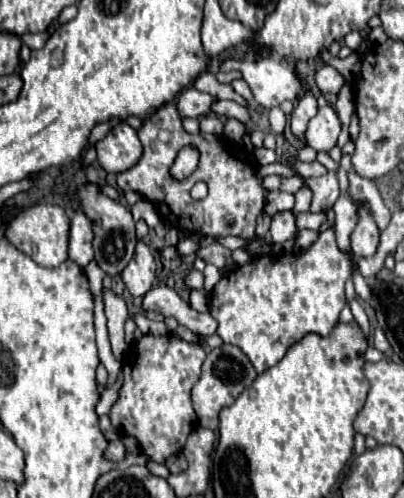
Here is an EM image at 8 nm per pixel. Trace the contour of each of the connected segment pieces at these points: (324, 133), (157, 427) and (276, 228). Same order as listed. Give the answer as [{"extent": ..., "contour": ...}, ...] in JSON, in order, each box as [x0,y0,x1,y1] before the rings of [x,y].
[{"extent":[305,105,341,151],"contour":[[[325,105],[325,107],[319,107],[317,117],[309,121],[305,131],[305,143],[315,151],[329,151],[331,147],[337,145],[339,133],[341,133],[339,117],[329,105]]]},{"extent":[109,333,205,463],"contour":[[[167,333],[161,337],[143,335],[141,341],[133,343],[127,351],[127,357],[123,361],[125,381],[123,381],[119,399],[113,405],[109,417],[111,417],[115,431],[121,435],[135,437],[139,441],[143,453],[147,453],[151,457],[151,461],[155,461],[155,463],[165,463],[167,457],[179,453],[187,441],[187,435],[193,431],[197,415],[191,405],[191,389],[199,381],[203,359],[205,359],[205,351],[199,343],[183,341],[183,339],[175,337],[173,333]]]},{"extent":[271,211,297,243],"contour":[[[291,211],[285,213],[277,213],[271,221],[271,239],[273,243],[285,243],[289,239],[293,239],[297,233],[295,227],[295,217]]]}]

